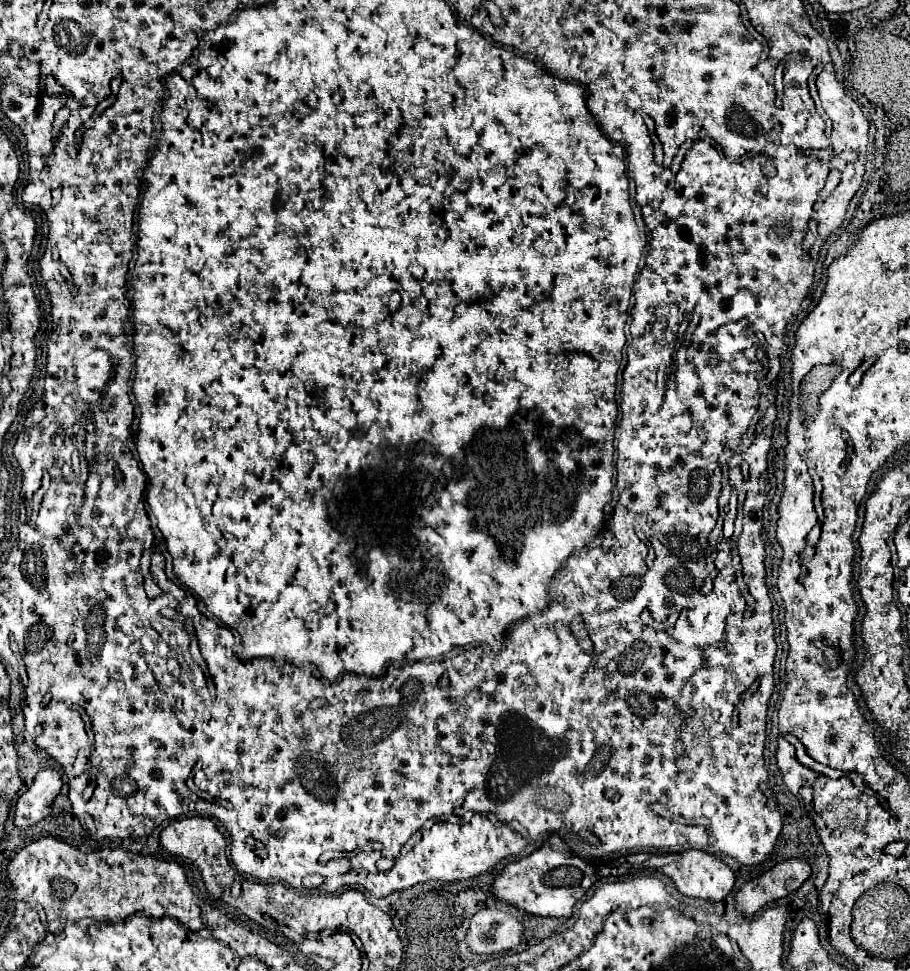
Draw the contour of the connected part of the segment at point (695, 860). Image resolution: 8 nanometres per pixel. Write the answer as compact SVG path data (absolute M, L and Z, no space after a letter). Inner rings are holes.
M688 850L680 854L680 860L674 864L668 864L662 868L662 872L666 876L672 878L672 882L676 884L676 888L692 898L702 898L702 900L724 900L730 890L734 888L734 872L726 866L724 860L716 858L710 852L702 852L702 850Z

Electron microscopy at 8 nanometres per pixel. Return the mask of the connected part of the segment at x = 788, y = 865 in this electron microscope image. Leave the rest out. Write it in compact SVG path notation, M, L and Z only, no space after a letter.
M804 858L784 860L740 888L736 894L736 910L744 916L754 916L762 906L796 892L808 876L810 864Z

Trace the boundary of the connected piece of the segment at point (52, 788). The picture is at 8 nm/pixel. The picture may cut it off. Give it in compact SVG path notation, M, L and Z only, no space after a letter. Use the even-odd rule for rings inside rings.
M54 766L42 768L30 788L18 798L14 824L18 828L32 826L50 814L52 802L62 788L62 776Z

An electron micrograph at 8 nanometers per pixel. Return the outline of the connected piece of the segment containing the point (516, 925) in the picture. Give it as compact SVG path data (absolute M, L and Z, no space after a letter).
M484 908L472 918L470 946L476 954L498 954L516 948L522 932L522 922L512 914L498 908Z

